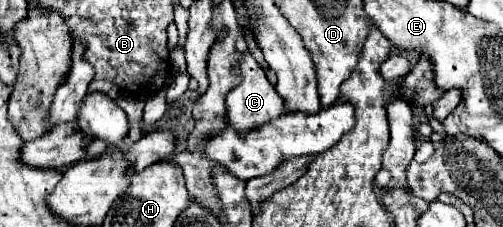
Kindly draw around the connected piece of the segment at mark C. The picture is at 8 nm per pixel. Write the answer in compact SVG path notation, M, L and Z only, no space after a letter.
M246 54L240 64L242 70L242 84L230 90L226 98L226 108L228 108L228 124L236 128L236 132L252 132L252 128L260 128L260 124L266 124L268 120L276 120L276 116L284 114L284 100L278 96L274 86L266 80L264 70L258 66L258 62Z

